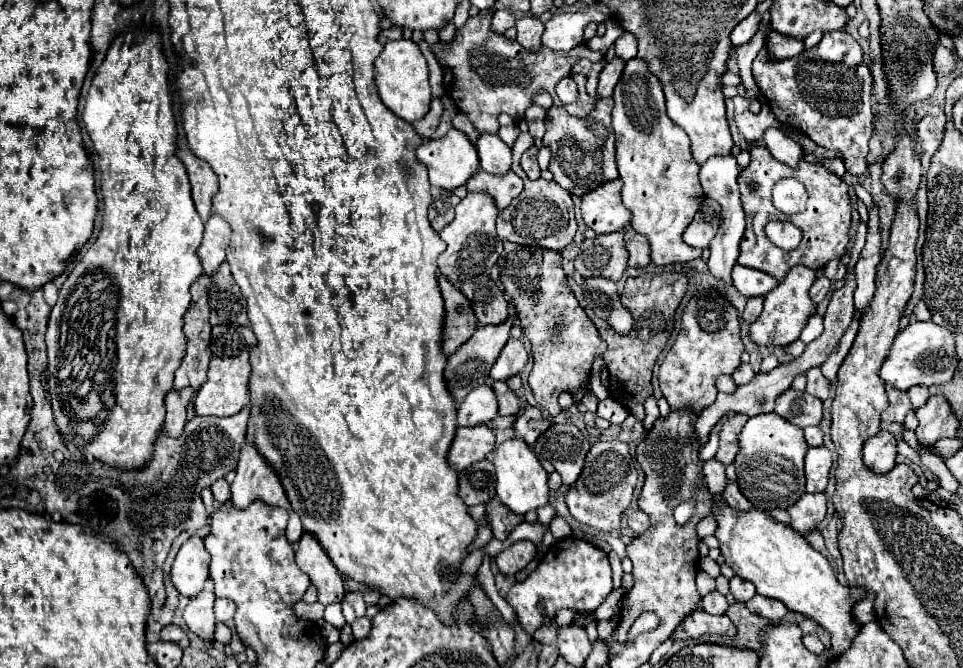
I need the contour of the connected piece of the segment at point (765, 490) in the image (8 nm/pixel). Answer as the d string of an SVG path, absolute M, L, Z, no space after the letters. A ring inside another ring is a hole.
M760 414L746 422L740 432L740 450L736 454L736 476L740 492L758 510L790 508L804 494L804 454L808 446L804 432L778 414Z

